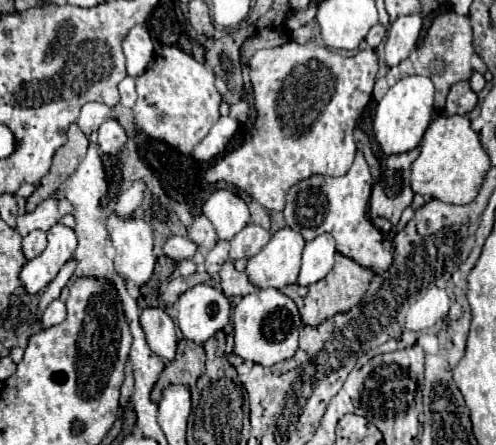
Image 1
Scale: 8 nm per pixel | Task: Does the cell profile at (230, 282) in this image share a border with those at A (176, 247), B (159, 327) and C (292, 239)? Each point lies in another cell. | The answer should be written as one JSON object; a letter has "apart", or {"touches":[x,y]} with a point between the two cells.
{"A":"apart","B":"apart","C":{"touches":[250,281]}}

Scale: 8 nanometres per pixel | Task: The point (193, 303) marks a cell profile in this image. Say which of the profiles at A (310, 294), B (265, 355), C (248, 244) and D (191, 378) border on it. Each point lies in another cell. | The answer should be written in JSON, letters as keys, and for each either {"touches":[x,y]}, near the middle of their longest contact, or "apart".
{"A":"apart","B":{"touches":[230,317]},"C":"apart","D":{"touches":[193,341]}}

